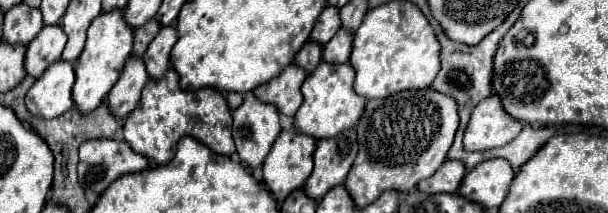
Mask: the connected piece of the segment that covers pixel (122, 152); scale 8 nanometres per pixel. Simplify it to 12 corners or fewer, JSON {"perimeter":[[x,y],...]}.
{"perimeter":[[90,139],[80,145],[78,179],[104,193],[148,159],[126,141]]}

